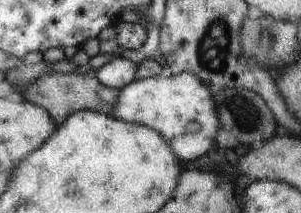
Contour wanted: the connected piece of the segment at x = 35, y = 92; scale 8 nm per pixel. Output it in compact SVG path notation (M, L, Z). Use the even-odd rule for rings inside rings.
M45 72L37 81L23 87L24 99L47 111L49 117L53 119L53 123L57 125L65 123L69 115L75 114L79 110L99 111L113 116L113 109L119 103L119 95L121 95L120 90L105 87L97 79L97 76L91 73L68 72L61 74L59 72Z

